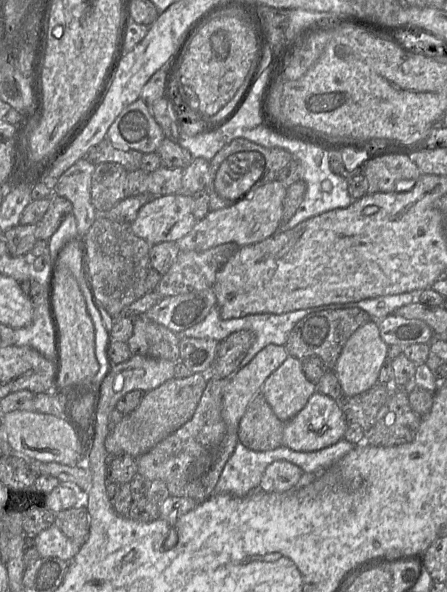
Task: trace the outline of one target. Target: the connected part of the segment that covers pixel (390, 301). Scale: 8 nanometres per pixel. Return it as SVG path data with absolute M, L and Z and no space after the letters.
M402 293L344 303L344 308L360 308L370 315L372 321L378 322L397 309L415 303L416 299L412 293Z

